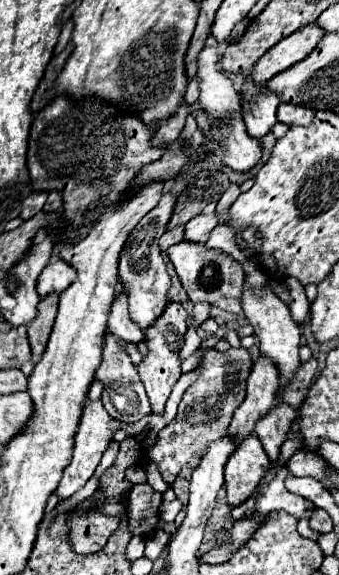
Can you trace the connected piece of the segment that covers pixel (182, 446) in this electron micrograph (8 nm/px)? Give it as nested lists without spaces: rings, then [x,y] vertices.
[[[243,347],[229,349],[225,353],[219,353],[215,349],[207,351],[199,369],[201,377],[183,393],[183,399],[179,403],[177,417],[159,433],[153,447],[143,451],[143,459],[155,461],[161,469],[161,475],[167,483],[173,483],[183,465],[197,453],[203,455],[203,451],[217,439],[221,439],[231,423],[231,417],[235,409],[245,399],[245,381],[249,377],[251,369],[251,353]]]

